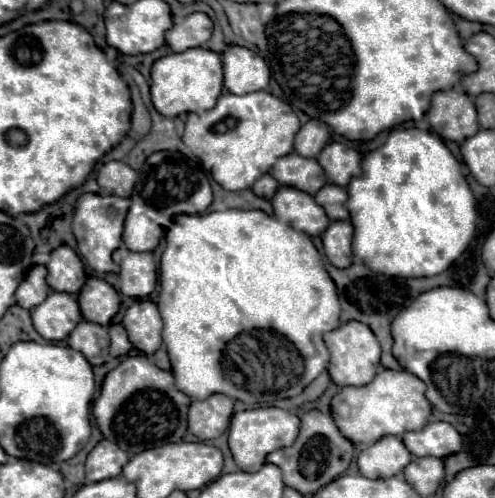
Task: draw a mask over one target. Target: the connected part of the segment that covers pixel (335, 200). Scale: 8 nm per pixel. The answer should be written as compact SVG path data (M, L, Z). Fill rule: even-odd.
M329 183L317 191L315 201L325 209L329 219L333 219L333 221L339 221L339 219L347 221L349 219L347 209L345 209L345 201L347 201L347 189L345 187Z

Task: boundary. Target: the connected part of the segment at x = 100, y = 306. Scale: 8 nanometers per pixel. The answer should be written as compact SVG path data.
M89 277L77 295L81 313L87 321L109 325L111 317L119 311L119 293L103 279Z

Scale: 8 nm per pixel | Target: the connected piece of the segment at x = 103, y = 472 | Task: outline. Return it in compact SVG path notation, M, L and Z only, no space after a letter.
M101 439L95 445L95 449L87 455L87 463L85 463L87 479L89 481L103 481L103 479L119 477L127 459L129 457L123 449L119 449L115 443L111 443L107 439Z

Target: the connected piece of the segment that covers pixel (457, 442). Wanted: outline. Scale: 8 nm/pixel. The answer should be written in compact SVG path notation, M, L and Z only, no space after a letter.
M429 421L421 431L405 433L403 443L415 457L431 455L443 459L461 451L461 435L445 421Z

